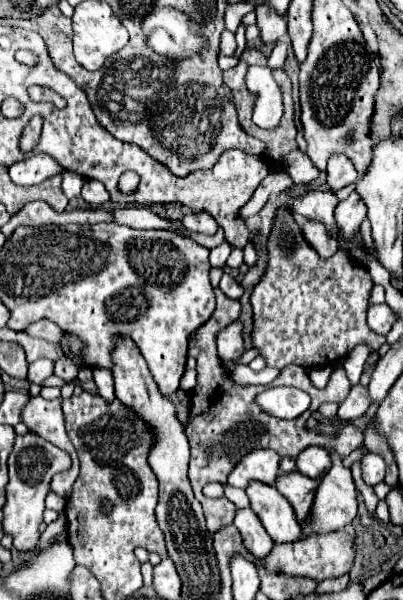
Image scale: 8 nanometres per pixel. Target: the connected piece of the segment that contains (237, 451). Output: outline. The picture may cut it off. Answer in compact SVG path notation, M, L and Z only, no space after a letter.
M215 288L215 296L217 296L217 308L213 312L213 316L209 318L207 324L203 324L189 340L189 356L197 360L197 374L199 374L199 384L195 386L195 390L191 392L191 406L189 406L189 426L185 428L189 444L191 444L191 462L189 462L189 480L191 486L195 490L195 496L199 496L199 502L203 506L205 518L207 518L207 530L213 534L217 528L231 524L233 522L233 512L235 512L235 504L233 502L217 502L213 498L205 498L201 488L207 482L225 482L227 474L233 470L233 464L237 464L237 460L241 460L241 456L245 456L245 452L251 452L255 448L271 448L275 450L279 456L291 456L297 458L297 454L307 448L307 446L325 446L325 448L333 448L339 452L341 458L349 456L357 446L361 446L363 442L363 430L355 428L355 426L345 426L335 438L329 438L325 434L317 434L317 432L309 432L305 428L305 420L311 416L311 412L315 412L319 408L319 404L323 402L341 402L351 384L345 376L343 368L335 368L329 384L325 390L317 390L305 368L297 368L297 366L287 366L281 370L281 374L275 378L272 386L297 386L299 390L307 392L311 396L311 406L305 414L297 416L295 420L281 420L275 416L269 416L265 412L259 410L259 406L253 402L253 398L265 390L265 386L239 386L235 384L227 370L221 366L221 360L217 358L217 346L215 346L215 336L219 332L219 328L229 326L231 322L235 322L241 314L241 304L239 300L227 298L221 288Z

